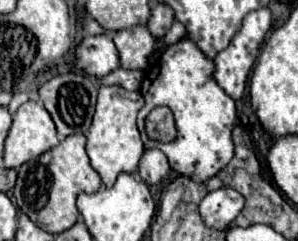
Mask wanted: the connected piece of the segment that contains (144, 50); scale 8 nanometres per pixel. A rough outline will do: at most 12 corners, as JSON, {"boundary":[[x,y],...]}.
{"boundary":[[146,26],[118,30],[122,68],[146,70],[154,36]]}

